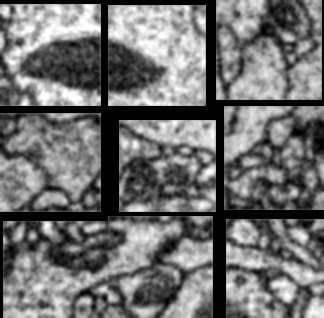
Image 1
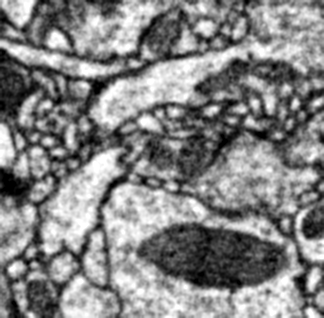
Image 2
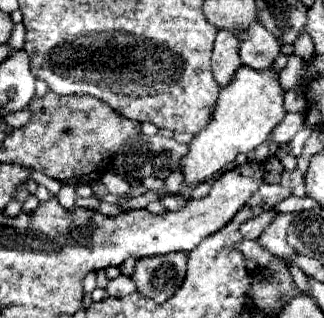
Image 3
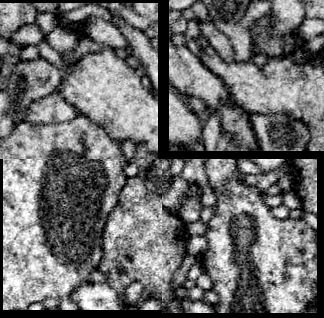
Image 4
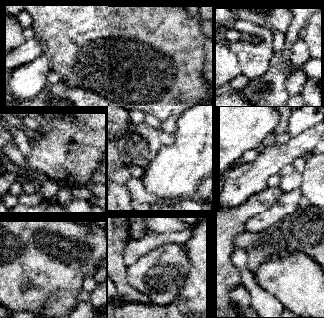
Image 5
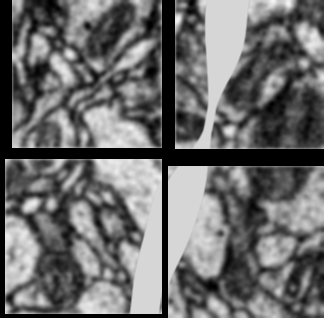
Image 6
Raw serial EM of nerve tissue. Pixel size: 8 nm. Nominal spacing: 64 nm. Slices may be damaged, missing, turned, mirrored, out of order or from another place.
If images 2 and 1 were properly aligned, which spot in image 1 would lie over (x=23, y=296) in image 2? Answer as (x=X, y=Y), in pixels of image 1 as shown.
(x=297, y=14)

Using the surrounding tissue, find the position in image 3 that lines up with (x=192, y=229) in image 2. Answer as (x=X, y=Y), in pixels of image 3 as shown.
(x=132, y=89)

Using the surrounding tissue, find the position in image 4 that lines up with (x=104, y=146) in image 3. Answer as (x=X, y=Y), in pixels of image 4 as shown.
(x=157, y=210)

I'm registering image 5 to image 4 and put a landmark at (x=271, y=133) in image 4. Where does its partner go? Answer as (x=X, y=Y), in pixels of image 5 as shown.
(x=158, y=267)

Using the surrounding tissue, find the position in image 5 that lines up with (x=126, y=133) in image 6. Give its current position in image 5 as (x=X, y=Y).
(x=152, y=179)

